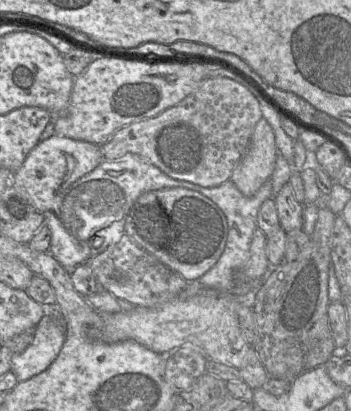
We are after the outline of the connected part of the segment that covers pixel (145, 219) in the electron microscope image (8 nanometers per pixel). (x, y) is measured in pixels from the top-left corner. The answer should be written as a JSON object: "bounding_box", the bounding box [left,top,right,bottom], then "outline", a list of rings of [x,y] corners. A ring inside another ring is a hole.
{"bounding_box":[125,188,228,281],"outline":[[[186,188],[149,191],[137,198],[125,221],[125,233],[186,281],[198,280],[221,257],[228,237],[224,212],[211,199]]]}

